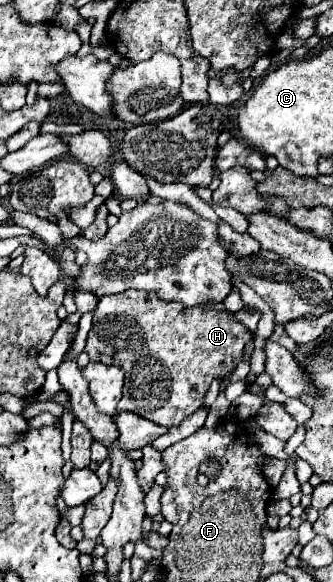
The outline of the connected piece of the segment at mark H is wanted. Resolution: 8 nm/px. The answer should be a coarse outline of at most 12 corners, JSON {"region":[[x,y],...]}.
{"region":[[102,297],[84,351],[172,427],[240,361],[228,311]]}

